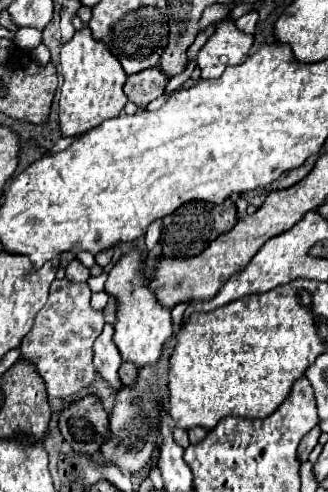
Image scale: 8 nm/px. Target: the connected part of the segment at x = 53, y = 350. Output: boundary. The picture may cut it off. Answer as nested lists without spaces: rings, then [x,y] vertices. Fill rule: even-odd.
[[[54,279],[50,285],[48,303],[38,311],[30,333],[24,337],[22,357],[36,363],[36,371],[46,383],[50,399],[66,399],[68,395],[88,387],[94,381],[92,345],[102,333],[104,315],[90,305],[90,287],[86,283],[72,283],[68,279]]]

